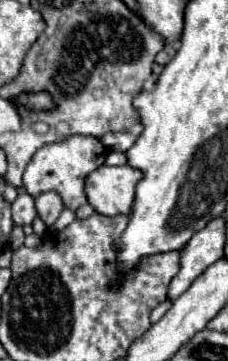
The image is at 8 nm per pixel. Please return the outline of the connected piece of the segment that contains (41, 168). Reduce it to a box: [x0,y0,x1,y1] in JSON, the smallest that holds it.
[23,136,107,210]

